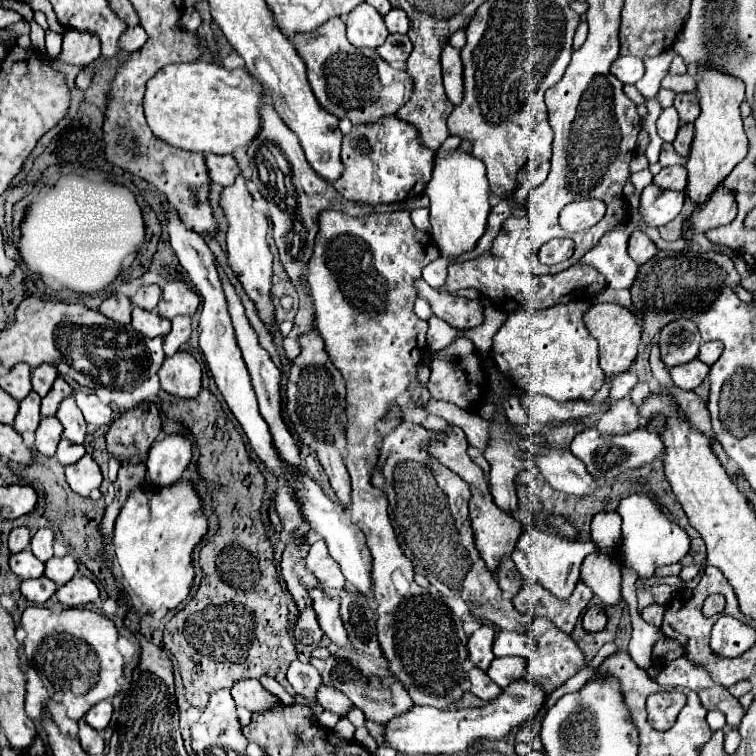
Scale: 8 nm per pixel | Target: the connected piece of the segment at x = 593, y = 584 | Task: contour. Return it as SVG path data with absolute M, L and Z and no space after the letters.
M602 551L590 553L580 567L582 583L586 583L604 605L616 605L620 601L620 565Z

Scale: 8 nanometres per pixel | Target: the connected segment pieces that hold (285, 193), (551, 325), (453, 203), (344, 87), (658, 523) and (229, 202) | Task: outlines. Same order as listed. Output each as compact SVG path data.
M266 99L260 103L260 133L252 139L252 145L246 147L246 155L250 159L252 181L268 203L268 213L274 225L274 243L278 247L280 261L294 283L296 279L302 279L302 271L306 271L306 263L312 255L314 237L318 231L318 213L322 209L340 209L350 213L352 217L360 217L362 213L368 213L370 207L358 207L356 203L342 199L328 181L324 181L316 171L310 169L298 137L284 125L284 121Z
M572 301L540 311L510 313L492 345L498 371L524 393L540 393L558 403L590 401L602 387L604 371L598 365L598 341L582 321L588 307L586 301Z
M452 151L446 157L436 157L426 195L430 197L430 233L432 241L436 241L436 247L440 249L440 257L450 261L466 251L472 251L484 235L486 219L490 215L490 191L484 163L470 153L460 151Z
M334 17L332 21L326 21L324 25L320 25L314 33L300 33L294 37L294 47L306 63L308 81L310 81L310 87L312 87L318 103L328 113L336 115L338 119L350 119L352 125L368 125L368 123L374 123L374 121L394 115L402 105L406 105L406 101L412 95L412 89L414 89L412 77L408 75L408 71L390 67L390 63L386 63L374 49L354 47L346 39L344 29L346 29L344 21L340 17Z
M632 493L622 497L618 501L616 513L622 517L622 561L626 567L632 567L640 577L652 577L658 567L680 563L688 555L688 533L646 493Z
M240 173L236 177L234 185L228 185L222 189L220 195L220 207L226 215L228 229L226 229L226 251L228 251L228 263L238 281L242 283L246 295L254 301L260 319L266 327L272 327L274 323L274 305L270 301L270 287L272 287L272 253L266 243L266 231L268 221L262 211L256 211L252 207L252 195L246 189L246 177Z

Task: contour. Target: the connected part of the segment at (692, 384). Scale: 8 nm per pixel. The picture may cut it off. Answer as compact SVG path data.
M690 361L688 365L678 365L678 367L672 367L670 369L670 375L672 375L672 381L682 387L682 389L696 389L708 375L710 367L702 361Z

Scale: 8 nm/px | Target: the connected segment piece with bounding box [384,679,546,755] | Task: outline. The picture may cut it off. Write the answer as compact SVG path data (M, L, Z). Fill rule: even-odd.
M524 679L508 685L492 703L482 709L458 709L440 711L434 707L412 707L408 713L400 713L388 725L384 725L384 745L400 755L438 755L464 751L476 739L500 739L510 733L512 727L532 719L544 703L544 691Z

